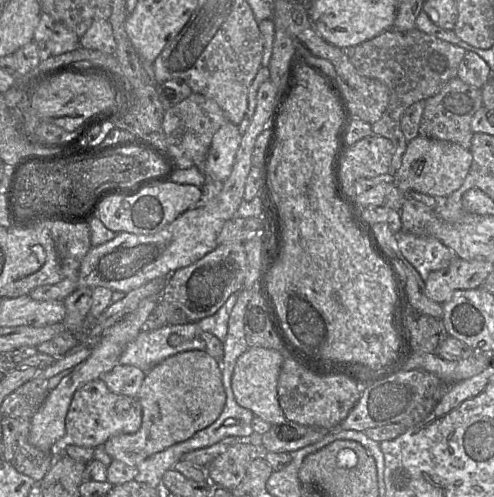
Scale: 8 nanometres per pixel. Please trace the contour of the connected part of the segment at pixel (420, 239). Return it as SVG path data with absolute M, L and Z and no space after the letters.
M403 231L396 235L402 254L424 281L432 271L449 266L456 256L450 248L433 236L419 236Z

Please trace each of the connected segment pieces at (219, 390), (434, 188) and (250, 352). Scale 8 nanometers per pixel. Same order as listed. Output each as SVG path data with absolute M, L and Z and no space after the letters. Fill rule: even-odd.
M193 350L177 353L173 356L166 358L165 360L163 360L162 362L160 362L146 372L146 377L137 394L137 398L139 399L142 407L142 424L140 429L134 434L120 434L113 436L104 443L104 449L106 453L113 460L123 462L126 465L133 467L137 467L143 460L155 453L161 452L174 444L190 439L196 432L205 429L217 420L217 418L222 413L226 402L226 394L222 383L221 362L217 362L206 351Z
M418 135L408 142L401 166L397 170L393 182L404 194L408 191L416 191L441 199L461 187L472 165L473 156L469 149L449 141Z
M249 347L237 359L231 381L231 388L236 402L272 425L281 425L287 421L279 405L277 393L282 362L283 356L277 350Z

